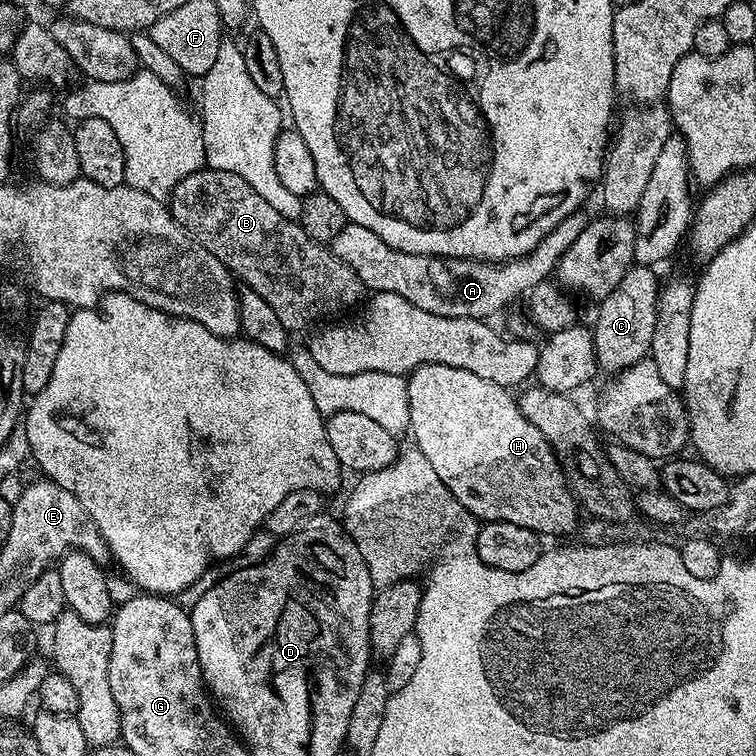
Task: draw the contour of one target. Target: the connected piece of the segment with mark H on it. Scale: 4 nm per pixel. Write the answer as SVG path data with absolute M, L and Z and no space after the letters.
M426 364L420 365L414 369L407 377L410 404L410 420L409 429L412 434L414 447L422 450L422 454L426 454L430 466L434 466L438 478L442 478L442 482L446 482L446 490L450 490L450 494L454 494L454 498L458 498L458 502L462 502L462 506L471 516L475 516L477 521L491 522L514 522L514 526L526 526L526 530L534 530L537 536L547 538L547 536L568 536L581 523L582 509L572 490L568 486L568 480L564 477L564 472L560 468L560 463L556 461L556 456L552 453L550 442L546 442L546 438L542 434L542 430L538 430L538 426L534 426L534 422L530 422L522 414L517 397L507 387L496 385L493 381L487 381L480 378L476 374L472 374L468 370L455 369L454 366Z

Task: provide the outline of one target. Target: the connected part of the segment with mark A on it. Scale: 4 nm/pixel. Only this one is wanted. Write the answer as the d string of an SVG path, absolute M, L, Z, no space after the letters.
M583 211L570 214L566 218L562 218L562 222L558 222L558 226L554 226L554 230L550 234L546 234L546 238L542 238L542 242L534 248L534 250L527 253L527 255L520 257L519 260L505 260L503 262L493 262L491 260L469 260L463 256L427 256L426 254L410 254L398 250L394 246L390 246L386 242L382 242L382 238L378 238L378 234L374 234L374 230L366 230L366 226L358 226L351 222L345 222L342 230L338 230L338 234L332 240L330 245L333 254L338 257L346 266L350 266L350 270L354 270L354 274L358 274L358 278L364 283L365 289L371 290L373 293L389 292L390 294L398 294L401 298L406 298L407 302L413 303L419 309L429 311L430 314L442 316L469 316L472 319L487 321L495 312L500 312L508 303L523 297L525 294L532 291L534 286L538 286L543 280L549 279L555 273L558 262L562 258L562 254L566 254L566 250L570 250L570 246L574 246L574 242L578 239L578 234L582 234L584 225L586 223L586 216Z

